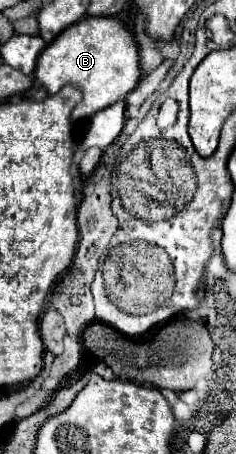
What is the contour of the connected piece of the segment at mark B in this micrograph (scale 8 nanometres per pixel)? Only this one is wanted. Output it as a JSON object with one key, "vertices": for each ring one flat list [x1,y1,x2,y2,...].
{"vertices":[[83,17,43,49,35,77,49,95,67,83,77,85,83,91,83,99,73,109,71,119,87,119,105,109,105,105,125,99,139,85,141,65,137,65,137,45,133,45,133,37,129,37,129,31,115,17]]}

